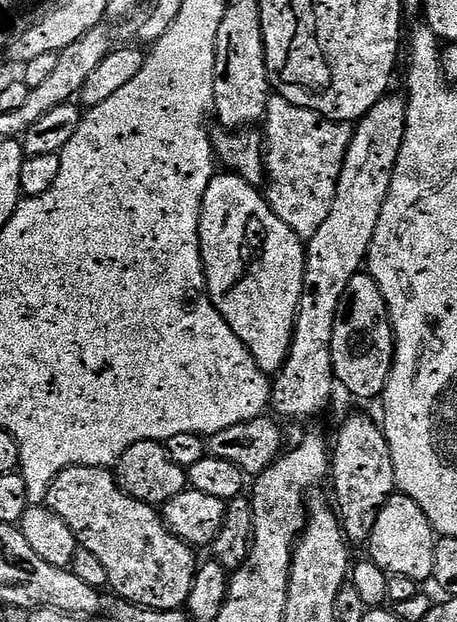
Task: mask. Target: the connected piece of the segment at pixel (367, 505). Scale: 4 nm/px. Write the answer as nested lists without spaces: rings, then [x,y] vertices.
[[[356,413],[353,415],[353,417],[348,417],[344,422],[341,423],[340,430],[338,430],[336,433],[336,445],[334,441],[334,448],[330,453],[330,482],[331,481],[332,489],[334,492],[336,492],[334,508],[341,518],[347,519],[347,517],[368,517],[366,521],[369,526],[373,525],[374,523],[378,523],[378,515],[382,511],[382,507],[390,498],[392,498],[392,494],[397,492],[397,487],[396,480],[394,479],[394,463],[390,459],[390,443],[386,439],[381,422],[377,420],[377,418],[375,421],[374,418],[367,417],[367,415],[364,413]]]

